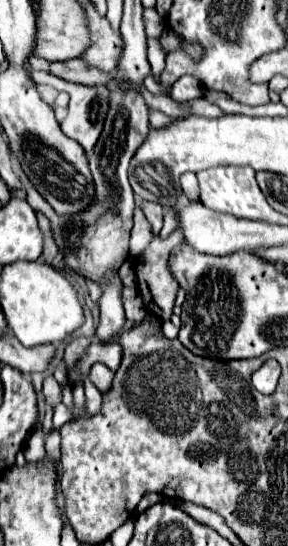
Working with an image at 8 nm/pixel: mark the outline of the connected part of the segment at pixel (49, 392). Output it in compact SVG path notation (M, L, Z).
M48 375L46 379L44 379L44 397L46 397L46 401L54 407L54 405L58 405L60 403L60 399L62 399L62 395L60 395L60 385L56 383L56 379L52 377L52 375Z

